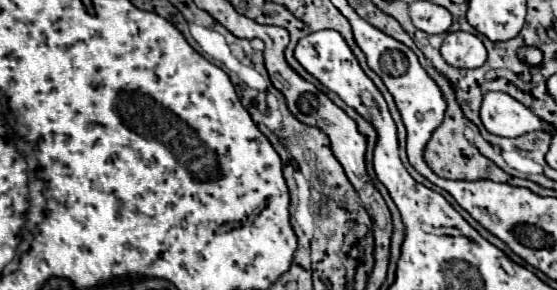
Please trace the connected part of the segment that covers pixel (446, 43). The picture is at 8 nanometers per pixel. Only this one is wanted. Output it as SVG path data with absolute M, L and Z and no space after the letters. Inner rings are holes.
M447 34L441 44L441 56L447 64L455 68L477 68L485 64L483 42L475 40L473 34Z

